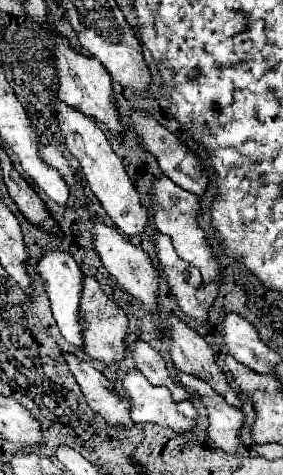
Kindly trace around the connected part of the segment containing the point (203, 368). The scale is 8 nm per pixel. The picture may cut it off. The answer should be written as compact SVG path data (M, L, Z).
M175 314L169 316L169 326L171 326L171 340L173 340L171 344L173 364L181 372L209 382L211 388L217 390L231 406L241 408L243 402L237 398L235 390L229 386L223 370L215 364L215 354L209 348L209 344L185 322L181 322Z

